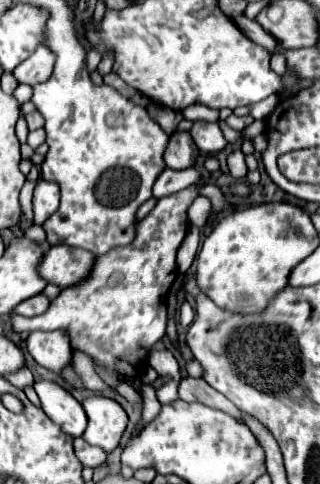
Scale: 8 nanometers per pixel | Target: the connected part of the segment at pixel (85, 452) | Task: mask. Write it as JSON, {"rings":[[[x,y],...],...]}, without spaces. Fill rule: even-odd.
{"rings":[[[82,438],[74,440],[74,452],[76,452],[76,458],[80,460],[80,464],[88,466],[88,468],[96,468],[106,460],[106,452],[102,452],[96,446],[86,444]]]}

